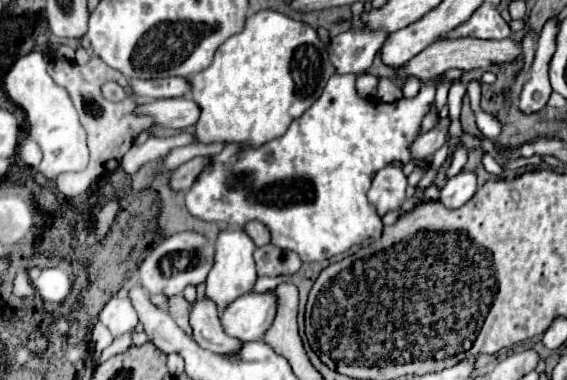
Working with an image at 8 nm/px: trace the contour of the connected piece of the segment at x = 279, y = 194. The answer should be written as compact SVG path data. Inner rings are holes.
M353 73L333 75L321 97L295 119L281 137L271 139L261 147L247 145L247 149L243 149L243 145L237 143L227 145L211 159L207 169L189 189L185 197L189 213L203 221L215 221L227 227L243 227L247 221L257 219L269 227L273 245L295 251L301 261L331 259L365 239L379 239L383 223L367 199L373 179L371 175L393 161L399 161L401 165L411 161L409 147L421 133L421 119L435 99L436 85L423 85L413 99L403 97L395 103L381 103L359 97L355 91L355 79L357 75Z

